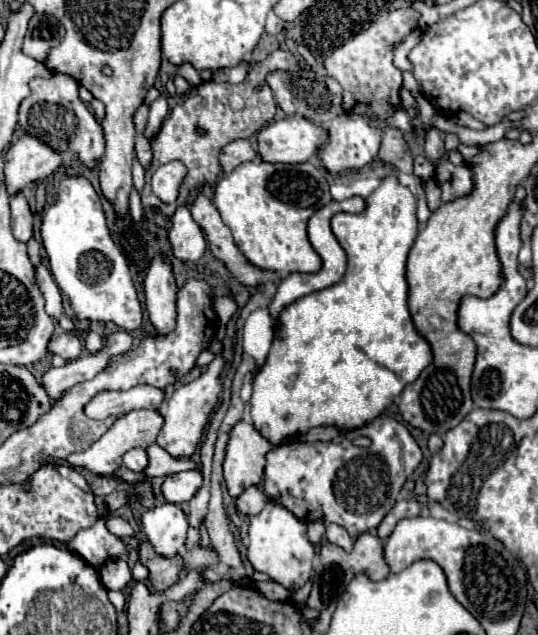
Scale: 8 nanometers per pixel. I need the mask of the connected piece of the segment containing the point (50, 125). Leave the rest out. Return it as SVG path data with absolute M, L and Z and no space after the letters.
M54 74L48 80L32 78L30 96L22 100L18 116L20 116L22 128L28 134L40 138L44 144L60 152L72 152L90 168L96 162L100 162L104 154L104 130L80 100L76 78L68 74Z

